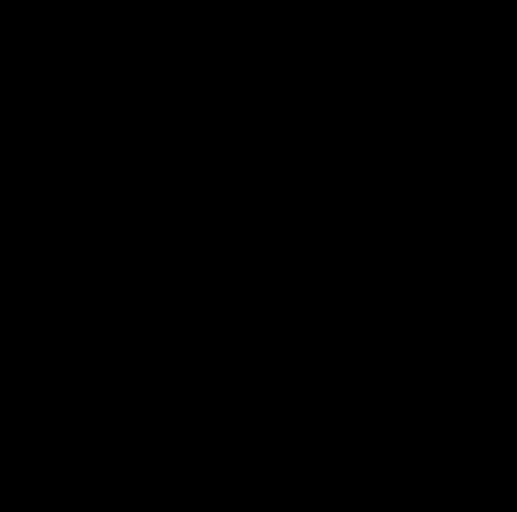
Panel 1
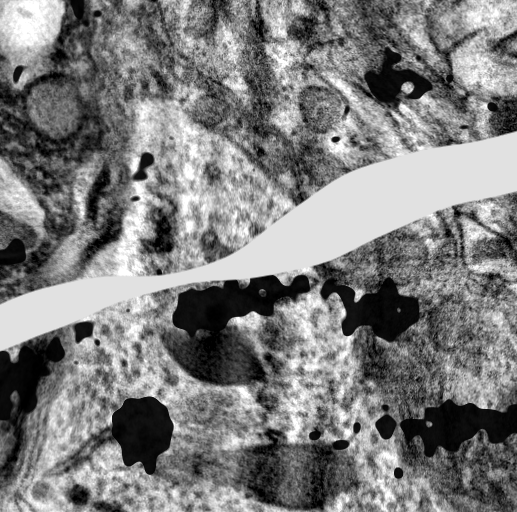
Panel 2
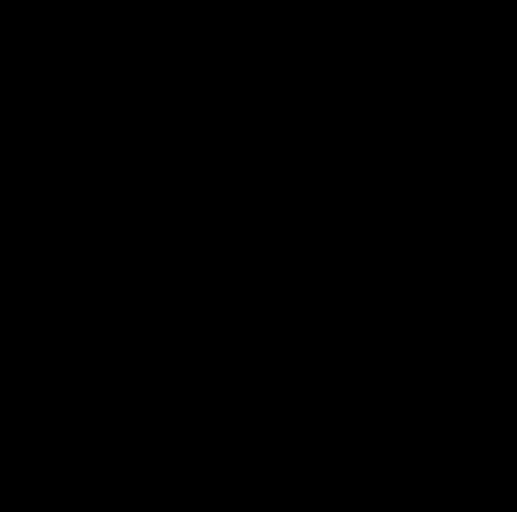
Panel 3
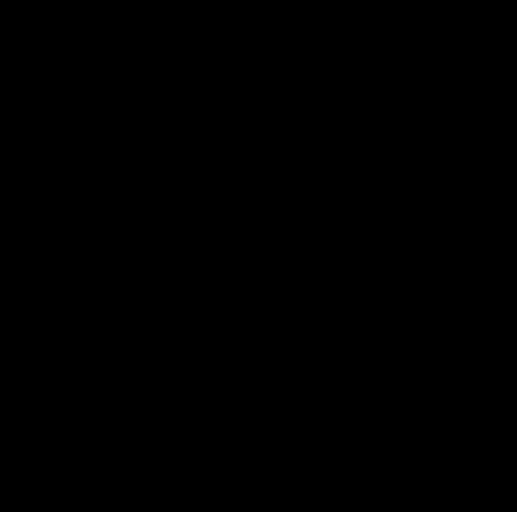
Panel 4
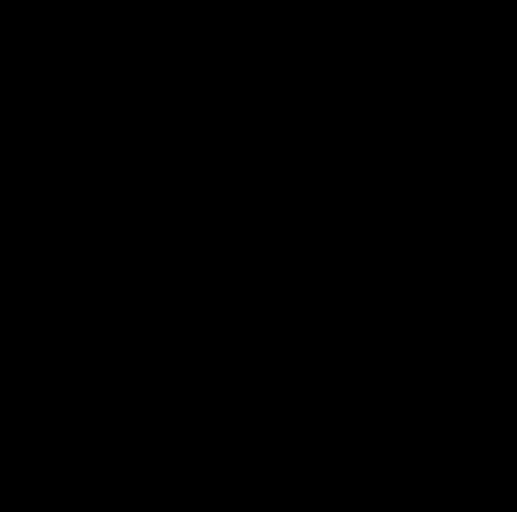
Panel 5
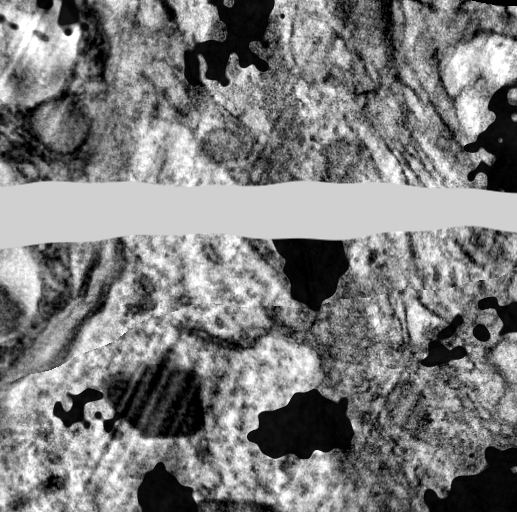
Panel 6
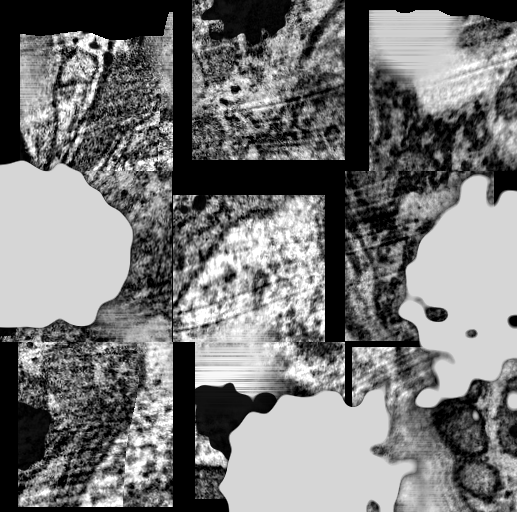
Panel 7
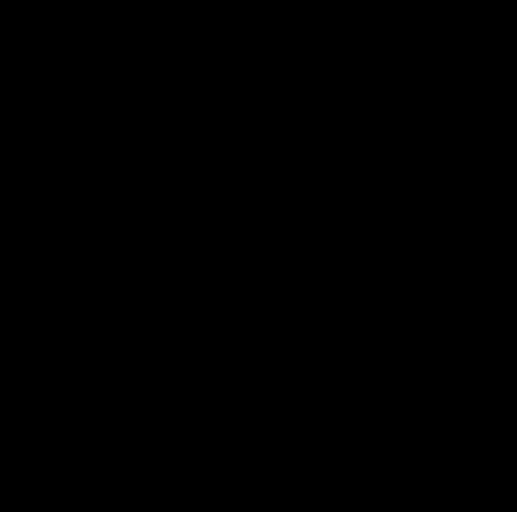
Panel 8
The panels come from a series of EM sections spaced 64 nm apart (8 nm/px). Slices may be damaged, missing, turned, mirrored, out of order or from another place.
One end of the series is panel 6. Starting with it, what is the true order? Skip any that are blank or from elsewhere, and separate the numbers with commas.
6, 2, 7

